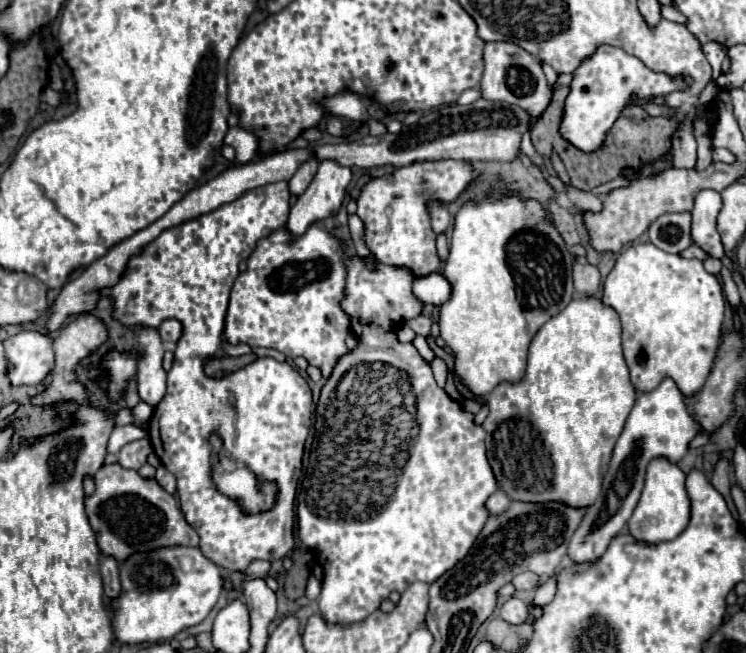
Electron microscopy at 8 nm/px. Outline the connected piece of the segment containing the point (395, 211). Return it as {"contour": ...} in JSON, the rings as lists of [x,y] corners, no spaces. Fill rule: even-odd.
{"contour":[[[441,159],[419,161],[407,167],[399,167],[393,173],[371,179],[361,189],[357,199],[357,215],[365,225],[365,245],[383,265],[405,267],[415,277],[427,277],[431,273],[443,273],[445,263],[437,254],[436,237],[431,229],[431,215],[425,201],[453,203],[479,175],[469,161]]]}

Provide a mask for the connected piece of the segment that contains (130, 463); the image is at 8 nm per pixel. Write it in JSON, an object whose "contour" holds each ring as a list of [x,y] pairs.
{"contour":[[[139,439],[139,441],[133,441],[133,443],[127,443],[121,451],[119,451],[119,465],[127,467],[127,469],[139,469],[145,461],[147,461],[147,455],[151,453],[151,443],[149,439]]]}

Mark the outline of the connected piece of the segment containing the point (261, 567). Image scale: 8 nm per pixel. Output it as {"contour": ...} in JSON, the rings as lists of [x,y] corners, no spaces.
{"contour":[[[253,561],[249,567],[247,567],[247,573],[249,575],[255,575],[255,577],[265,577],[267,571],[269,571],[271,563],[269,561]]]}

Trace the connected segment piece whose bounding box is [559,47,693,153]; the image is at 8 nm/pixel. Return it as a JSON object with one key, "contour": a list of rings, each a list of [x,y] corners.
{"contour":[[[597,47],[589,59],[583,59],[577,71],[573,71],[573,79],[569,85],[569,95],[563,105],[563,117],[561,117],[561,137],[579,151],[593,153],[601,143],[605,143],[605,135],[609,135],[613,123],[617,121],[617,115],[629,105],[635,105],[633,97],[639,97],[643,101],[651,101],[653,97],[665,97],[673,91],[683,91],[689,87],[693,79],[687,75],[679,75],[673,79],[665,73],[649,71],[637,57],[625,55],[619,47]]]}

